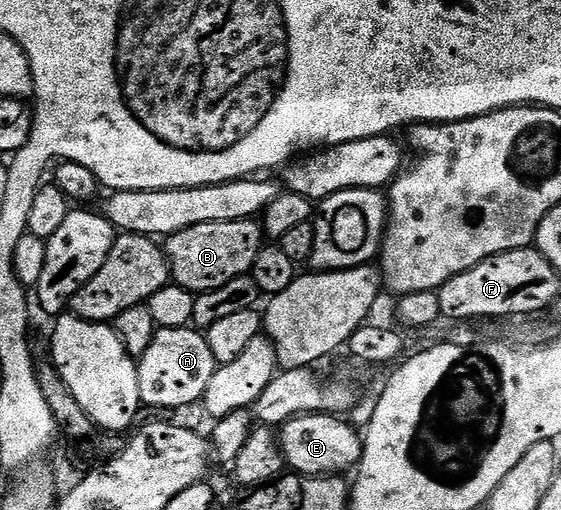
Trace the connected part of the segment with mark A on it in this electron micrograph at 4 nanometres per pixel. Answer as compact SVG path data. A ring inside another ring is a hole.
M195 327L157 328L156 337L150 342L146 354L138 357L138 390L140 403L152 408L184 408L187 404L203 401L206 386L210 386L210 378L214 378L218 365L214 354L210 354L208 337Z

